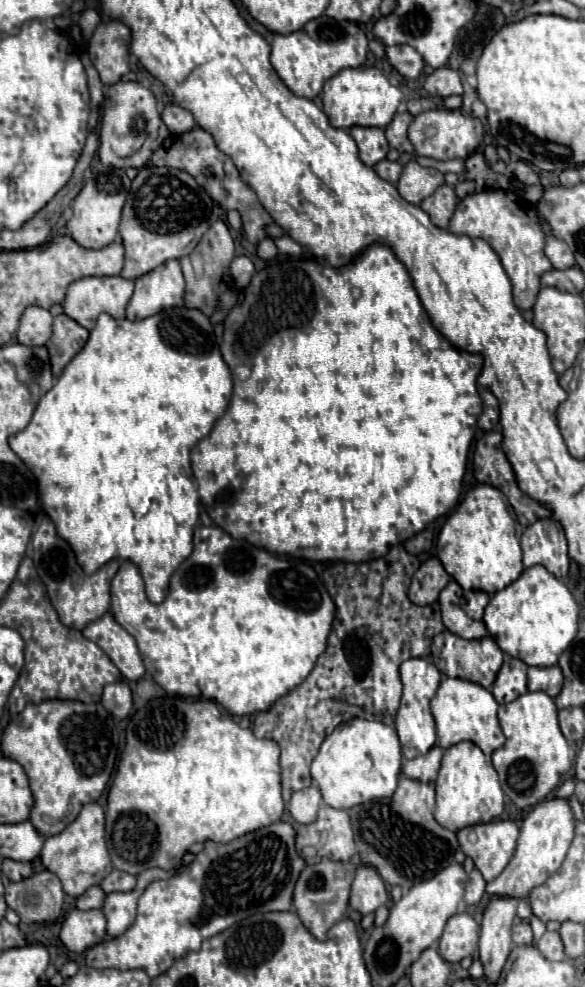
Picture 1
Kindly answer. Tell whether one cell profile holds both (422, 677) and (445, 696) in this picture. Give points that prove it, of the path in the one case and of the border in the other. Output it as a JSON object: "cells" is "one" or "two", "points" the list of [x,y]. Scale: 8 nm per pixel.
{"cells":"two","points":[[437,744],[436,724],[431,712],[430,703],[438,690],[441,678],[444,677]]}

